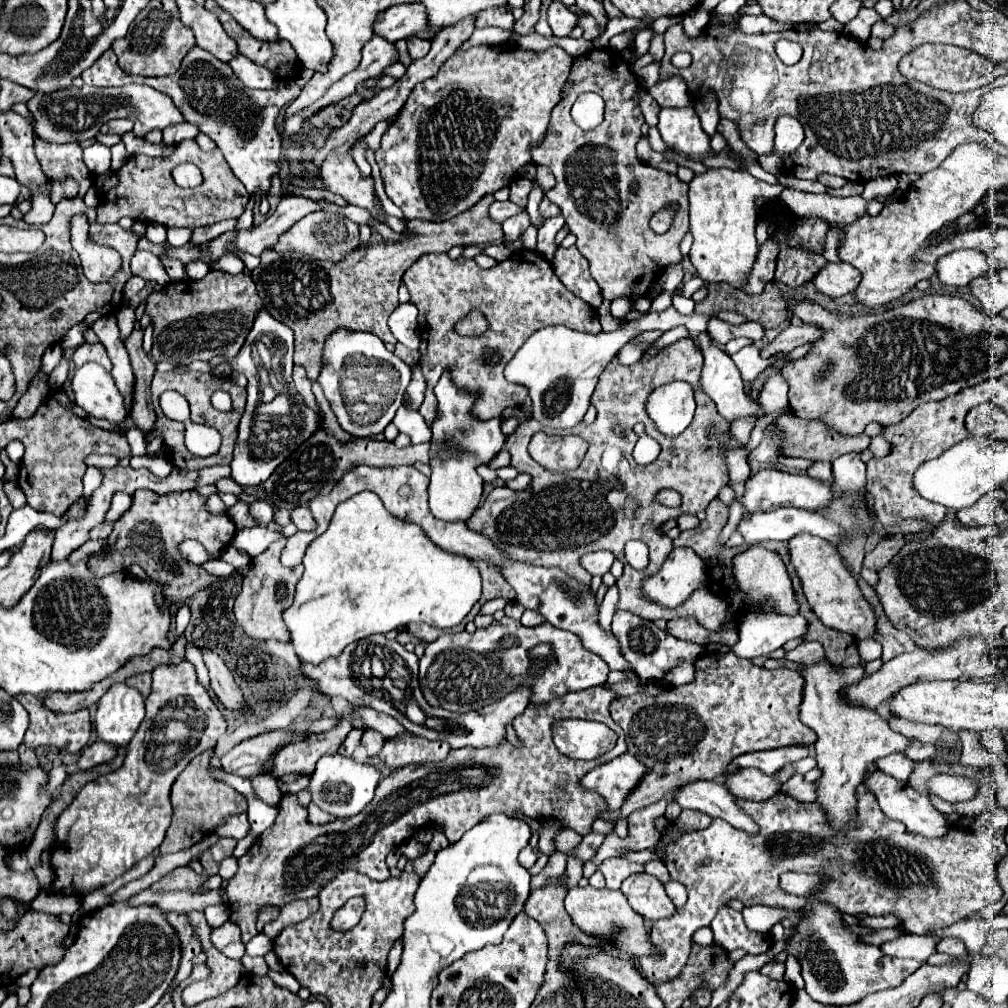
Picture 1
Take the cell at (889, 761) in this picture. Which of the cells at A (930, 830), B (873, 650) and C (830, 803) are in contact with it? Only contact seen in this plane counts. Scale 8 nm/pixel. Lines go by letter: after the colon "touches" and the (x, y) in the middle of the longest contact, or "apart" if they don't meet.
A: touches (891, 775)
B: apart
C: touches (888, 754)

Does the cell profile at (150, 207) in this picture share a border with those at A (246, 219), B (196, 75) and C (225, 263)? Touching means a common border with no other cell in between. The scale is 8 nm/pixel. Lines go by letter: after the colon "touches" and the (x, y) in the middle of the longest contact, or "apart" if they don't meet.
A: touches (245, 208)
B: touches (233, 171)
C: apart

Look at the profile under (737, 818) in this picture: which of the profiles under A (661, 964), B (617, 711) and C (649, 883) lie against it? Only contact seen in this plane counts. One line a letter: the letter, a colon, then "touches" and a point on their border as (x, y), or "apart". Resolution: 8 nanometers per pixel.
A: touches (737, 827)
B: touches (693, 781)
C: apart

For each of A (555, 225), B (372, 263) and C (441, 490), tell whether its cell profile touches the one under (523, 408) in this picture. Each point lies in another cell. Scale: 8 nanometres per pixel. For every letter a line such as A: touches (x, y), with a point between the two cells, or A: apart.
A: touches (543, 256)
B: touches (420, 256)
C: touches (460, 387)

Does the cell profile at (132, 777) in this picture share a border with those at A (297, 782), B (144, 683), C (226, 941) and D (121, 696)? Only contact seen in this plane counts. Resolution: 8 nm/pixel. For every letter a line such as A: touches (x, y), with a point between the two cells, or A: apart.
A: apart
B: touches (151, 686)
C: apart
D: touches (139, 725)

